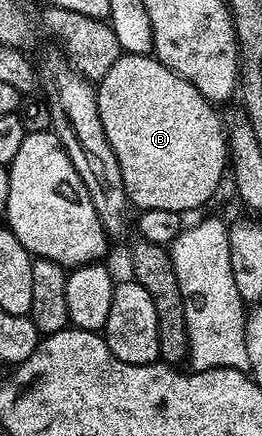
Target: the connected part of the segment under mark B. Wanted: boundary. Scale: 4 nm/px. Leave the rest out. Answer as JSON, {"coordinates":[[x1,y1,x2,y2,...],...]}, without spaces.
{"coordinates":[[122,54,115,62,115,66,111,66,111,70,107,70,107,74,96,85,97,105,99,106,99,118,103,122,103,130,107,134,107,142,111,146,111,150,115,150,115,158,119,162,119,170,123,178,123,186,125,193,129,195,129,203,137,210,175,210,182,214,188,214,192,208,204,209,209,199,215,191,215,186,219,183,219,178,227,170,227,132,223,127,223,120,217,117,214,105,203,94,199,94,199,90,195,90,195,86,191,86,191,82,187,82,179,74,175,74,167,66,163,66,152,55,148,56,130,56]]}

